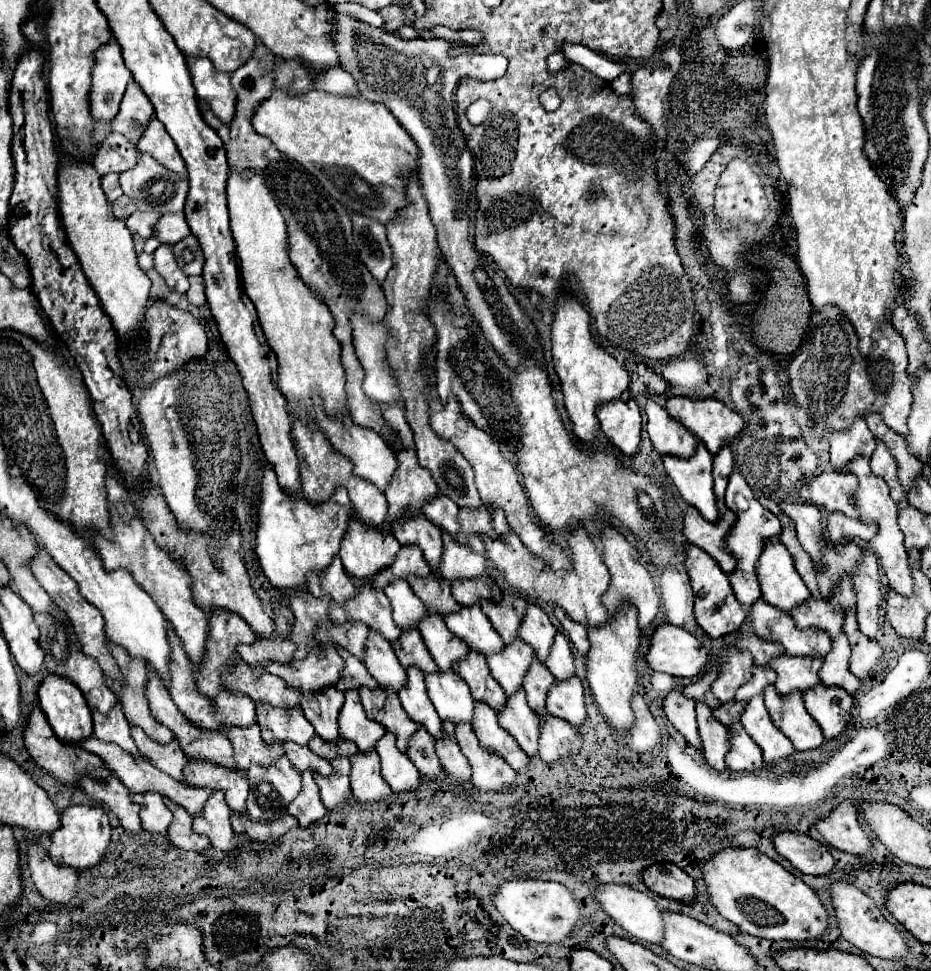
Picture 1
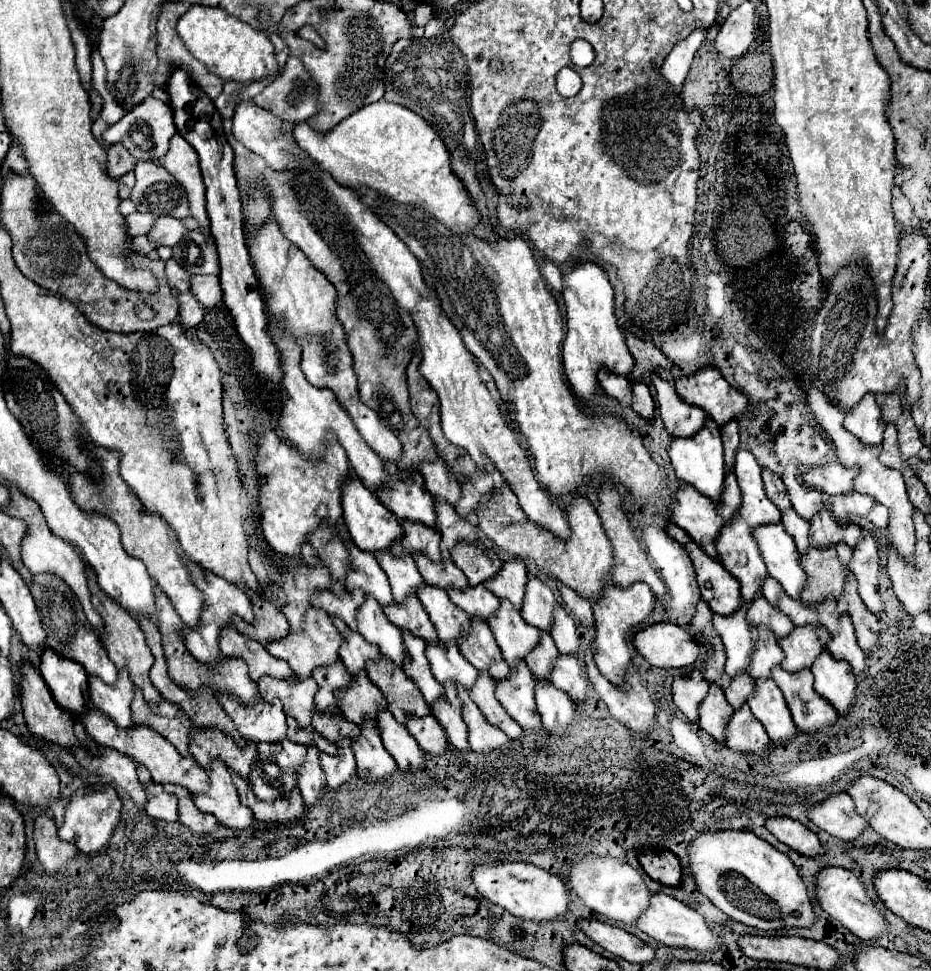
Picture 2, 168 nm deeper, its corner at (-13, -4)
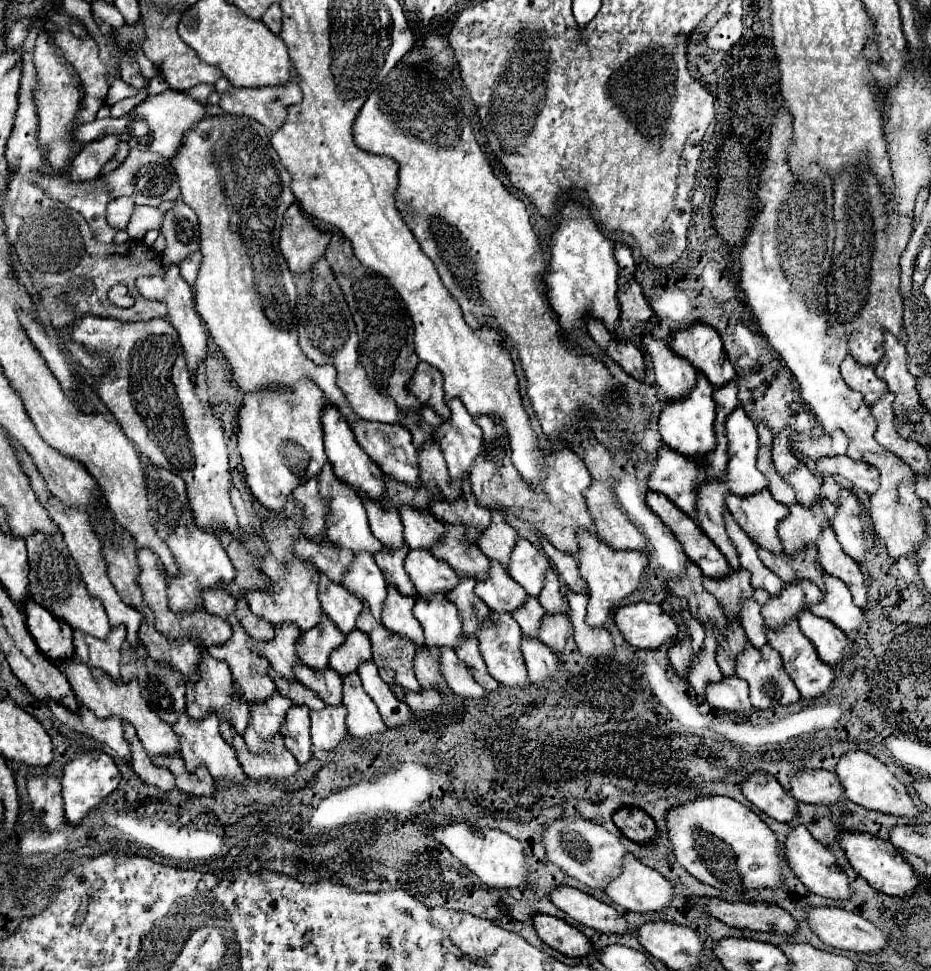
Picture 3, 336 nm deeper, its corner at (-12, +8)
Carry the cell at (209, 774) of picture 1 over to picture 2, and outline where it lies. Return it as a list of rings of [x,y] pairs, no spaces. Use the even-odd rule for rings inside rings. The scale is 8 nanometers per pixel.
[[[193,729],[189,737],[189,753],[205,771],[211,769],[213,761],[223,761],[239,777],[249,777],[257,747],[247,743],[239,749],[229,735],[219,733],[217,729]]]

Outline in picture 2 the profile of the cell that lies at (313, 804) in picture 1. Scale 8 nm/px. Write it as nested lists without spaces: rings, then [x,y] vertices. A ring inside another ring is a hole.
[[[315,747],[307,749],[307,761],[297,777],[299,783],[299,791],[303,797],[305,807],[313,807],[317,805],[317,801],[321,801],[323,793],[325,793],[325,785],[321,781],[321,763],[319,763],[319,751]]]

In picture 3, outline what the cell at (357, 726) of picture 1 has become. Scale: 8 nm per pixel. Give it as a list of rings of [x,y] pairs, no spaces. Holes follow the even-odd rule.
[[[356,627],[352,633],[348,633],[348,637],[344,637],[344,645],[332,653],[328,665],[344,677],[352,671],[358,671],[358,665],[362,661],[372,661],[372,651],[368,635]]]

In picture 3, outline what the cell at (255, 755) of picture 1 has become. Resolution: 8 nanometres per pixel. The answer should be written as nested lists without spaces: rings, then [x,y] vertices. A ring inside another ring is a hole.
[[[228,617],[228,623],[232,625],[232,641],[228,641],[228,645],[214,645],[208,653],[216,659],[228,661],[236,689],[250,705],[260,703],[276,691],[276,685],[268,673],[270,665],[264,657],[248,649],[248,635],[240,629],[240,625],[236,625],[236,617]]]

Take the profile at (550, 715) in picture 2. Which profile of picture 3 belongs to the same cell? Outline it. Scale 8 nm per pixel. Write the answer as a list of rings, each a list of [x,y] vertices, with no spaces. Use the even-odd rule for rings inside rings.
[[[522,635],[520,647],[522,647],[522,653],[524,653],[528,677],[530,677],[532,683],[542,685],[544,681],[554,677],[558,655],[552,649],[548,649],[548,645],[544,645],[538,639],[530,639],[528,635]]]

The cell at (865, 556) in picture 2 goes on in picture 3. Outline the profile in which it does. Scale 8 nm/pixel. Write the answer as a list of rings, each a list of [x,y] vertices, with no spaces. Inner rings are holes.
[[[840,487],[838,493],[836,517],[832,517],[832,527],[838,535],[842,549],[856,559],[858,563],[864,559],[864,535],[862,535],[862,507],[854,493],[846,487]]]

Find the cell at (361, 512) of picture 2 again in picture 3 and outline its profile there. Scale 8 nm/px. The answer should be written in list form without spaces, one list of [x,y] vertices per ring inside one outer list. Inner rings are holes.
[[[328,405],[328,409],[324,409],[324,445],[326,445],[326,455],[334,467],[334,473],[342,481],[346,481],[356,491],[364,491],[374,501],[382,497],[384,473],[380,473],[380,467],[368,455],[364,455],[364,449],[360,449],[360,445],[356,445],[356,437],[352,433],[352,429],[348,429],[348,421],[344,421],[344,417],[340,417],[340,413],[336,413],[336,409],[332,409],[332,405]]]

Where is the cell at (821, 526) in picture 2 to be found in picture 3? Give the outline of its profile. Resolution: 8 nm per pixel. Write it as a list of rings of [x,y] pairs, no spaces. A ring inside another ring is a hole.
[[[800,463],[788,477],[784,477],[784,481],[788,485],[792,485],[792,489],[796,491],[798,503],[810,507],[810,505],[814,505],[814,501],[820,499],[822,481],[804,463]]]

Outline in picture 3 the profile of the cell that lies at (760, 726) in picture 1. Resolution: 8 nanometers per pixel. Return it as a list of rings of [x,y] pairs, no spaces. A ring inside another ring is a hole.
[[[746,641],[744,649],[736,655],[734,663],[736,663],[736,675],[740,679],[746,679],[750,685],[752,707],[770,709],[770,707],[778,707],[778,705],[790,705],[800,699],[796,685],[792,685],[792,679],[788,677],[788,673],[784,673],[780,653],[776,653],[776,649],[772,649],[770,645],[764,645],[764,649],[754,649],[750,645],[750,641]]]

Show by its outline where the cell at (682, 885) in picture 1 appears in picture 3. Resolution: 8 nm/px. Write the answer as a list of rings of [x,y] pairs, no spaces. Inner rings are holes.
[[[618,809],[612,821],[616,821],[616,827],[632,841],[648,843],[656,839],[654,821],[642,809]]]

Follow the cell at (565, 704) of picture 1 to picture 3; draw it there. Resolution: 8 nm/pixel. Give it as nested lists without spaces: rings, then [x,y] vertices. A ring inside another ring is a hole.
[[[546,613],[542,617],[538,639],[546,643],[550,649],[554,649],[556,653],[560,653],[566,647],[568,633],[570,633],[570,619],[566,613],[556,613],[556,615]]]

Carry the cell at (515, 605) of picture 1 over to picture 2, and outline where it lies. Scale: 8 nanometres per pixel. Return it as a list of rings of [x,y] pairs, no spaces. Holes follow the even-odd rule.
[[[505,561],[497,577],[485,583],[485,587],[499,599],[507,599],[515,609],[521,611],[523,595],[527,585],[527,569],[521,561]]]

